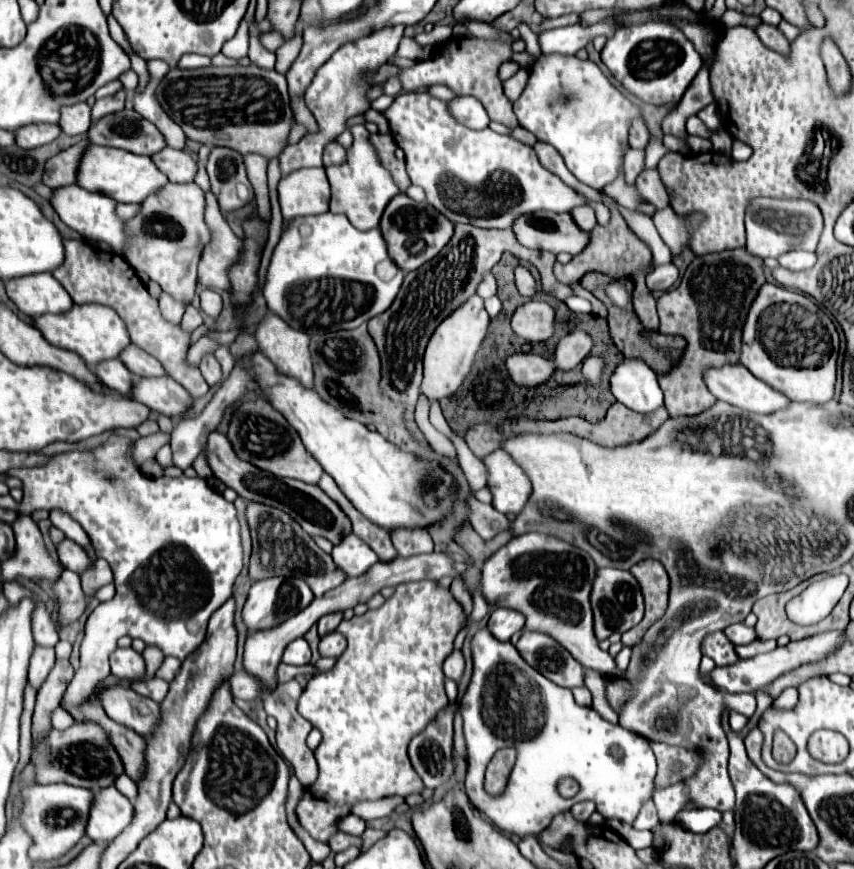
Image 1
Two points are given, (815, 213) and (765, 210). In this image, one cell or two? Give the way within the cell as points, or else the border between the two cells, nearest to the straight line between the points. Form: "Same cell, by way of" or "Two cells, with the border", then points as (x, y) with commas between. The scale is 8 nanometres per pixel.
Same cell, by way of (789, 213)

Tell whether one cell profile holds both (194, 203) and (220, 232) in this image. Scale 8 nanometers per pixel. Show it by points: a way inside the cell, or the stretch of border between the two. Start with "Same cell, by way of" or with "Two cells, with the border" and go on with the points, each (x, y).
Two cells, with the border (199, 288), (197, 282), (198, 261), (201, 259), (202, 249), (210, 240), (210, 232), (204, 219), (204, 192)

